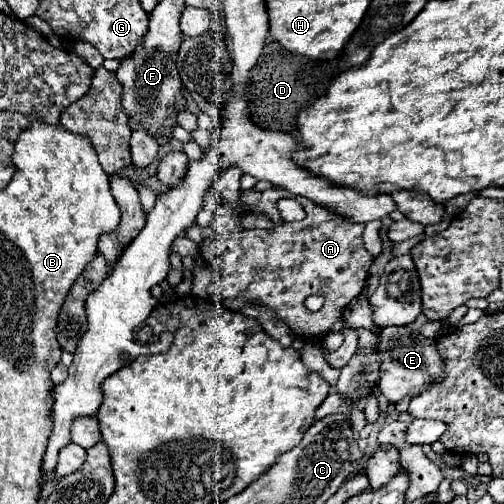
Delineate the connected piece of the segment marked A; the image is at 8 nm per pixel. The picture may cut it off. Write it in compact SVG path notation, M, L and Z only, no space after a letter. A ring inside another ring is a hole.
M300 197L296 199L306 211L306 219L296 221L296 223L276 221L274 231L244 231L244 227L240 227L240 219L236 219L232 211L228 211L226 207L218 207L210 225L214 231L214 239L202 243L202 255L220 273L218 287L220 287L222 299L246 297L262 307L270 307L278 313L282 321L290 325L296 337L308 339L308 337L326 335L330 327L342 317L344 307L364 291L368 269L374 259L364 247L362 223L352 223L350 219L344 219L324 207L316 207L314 203L308 203L308 199L300 199ZM314 293L320 293L326 297L324 307L316 313L304 307L304 299Z

